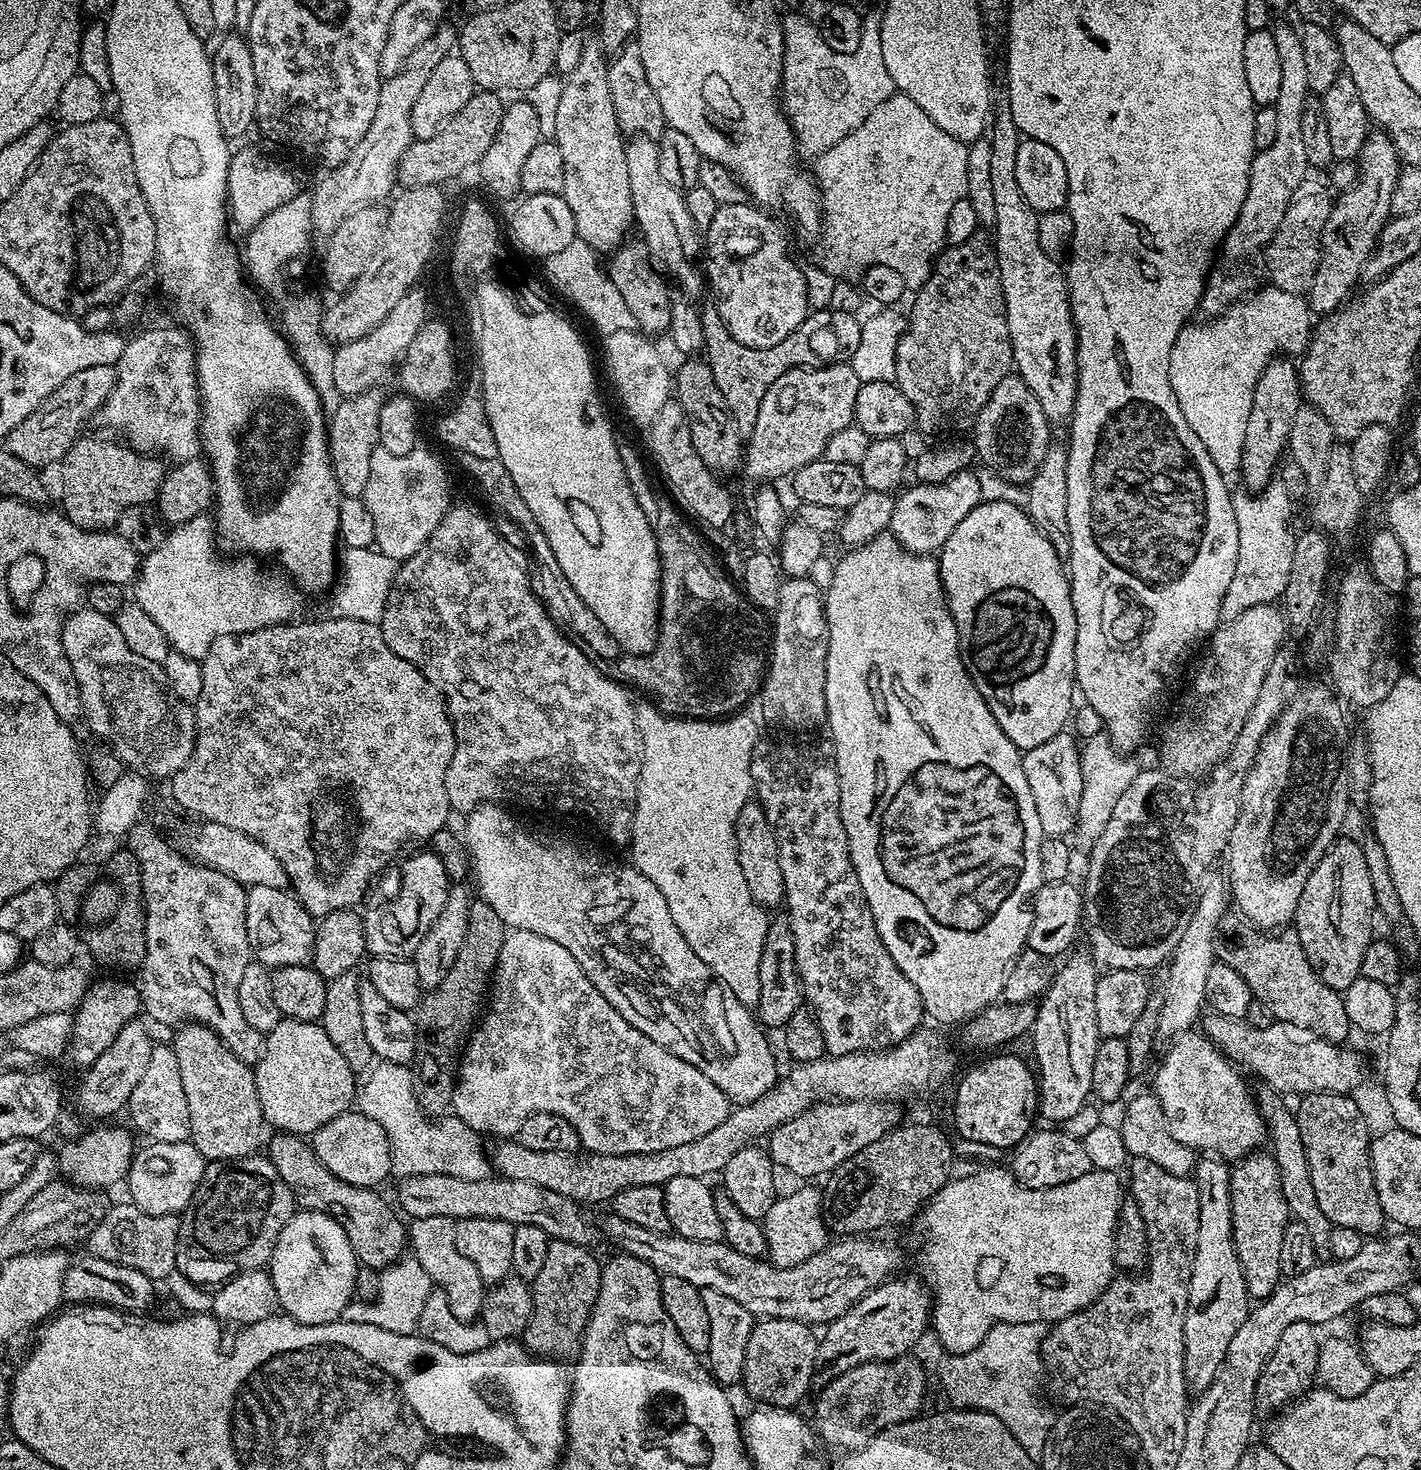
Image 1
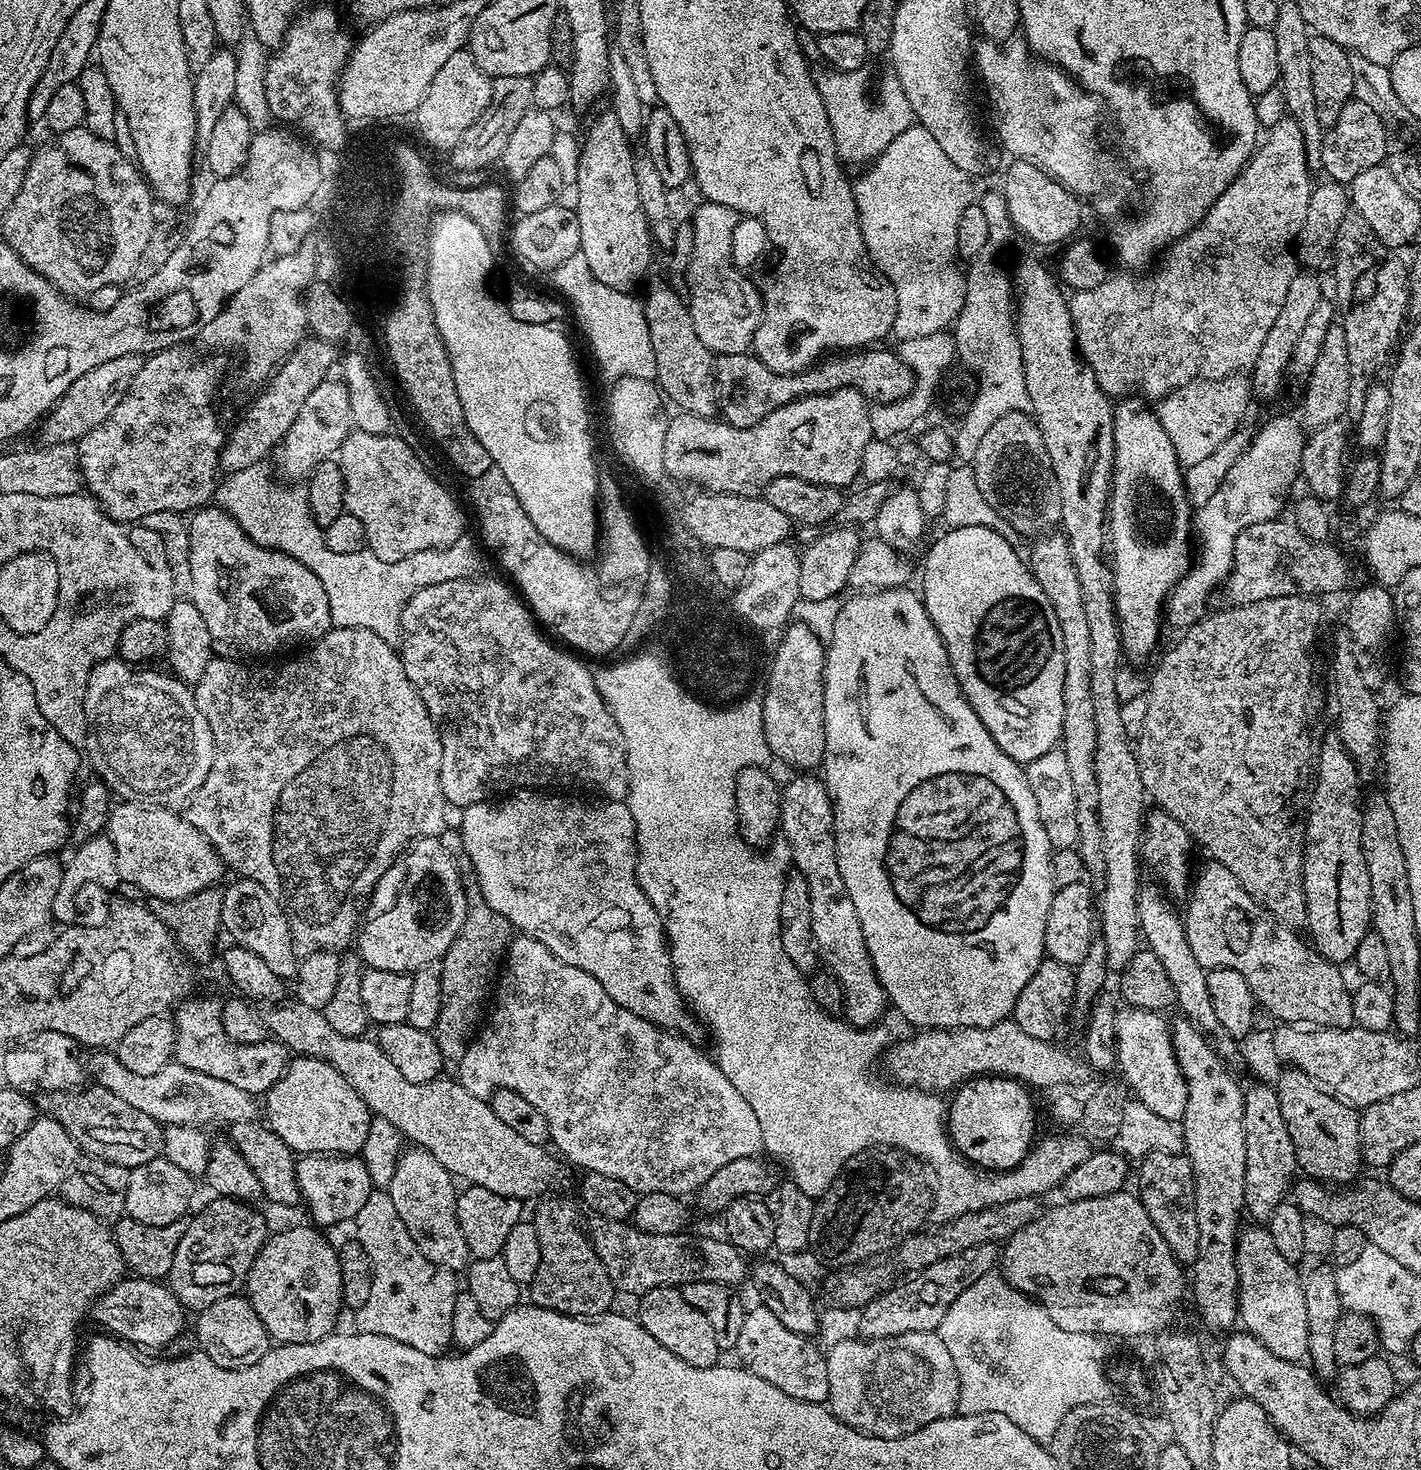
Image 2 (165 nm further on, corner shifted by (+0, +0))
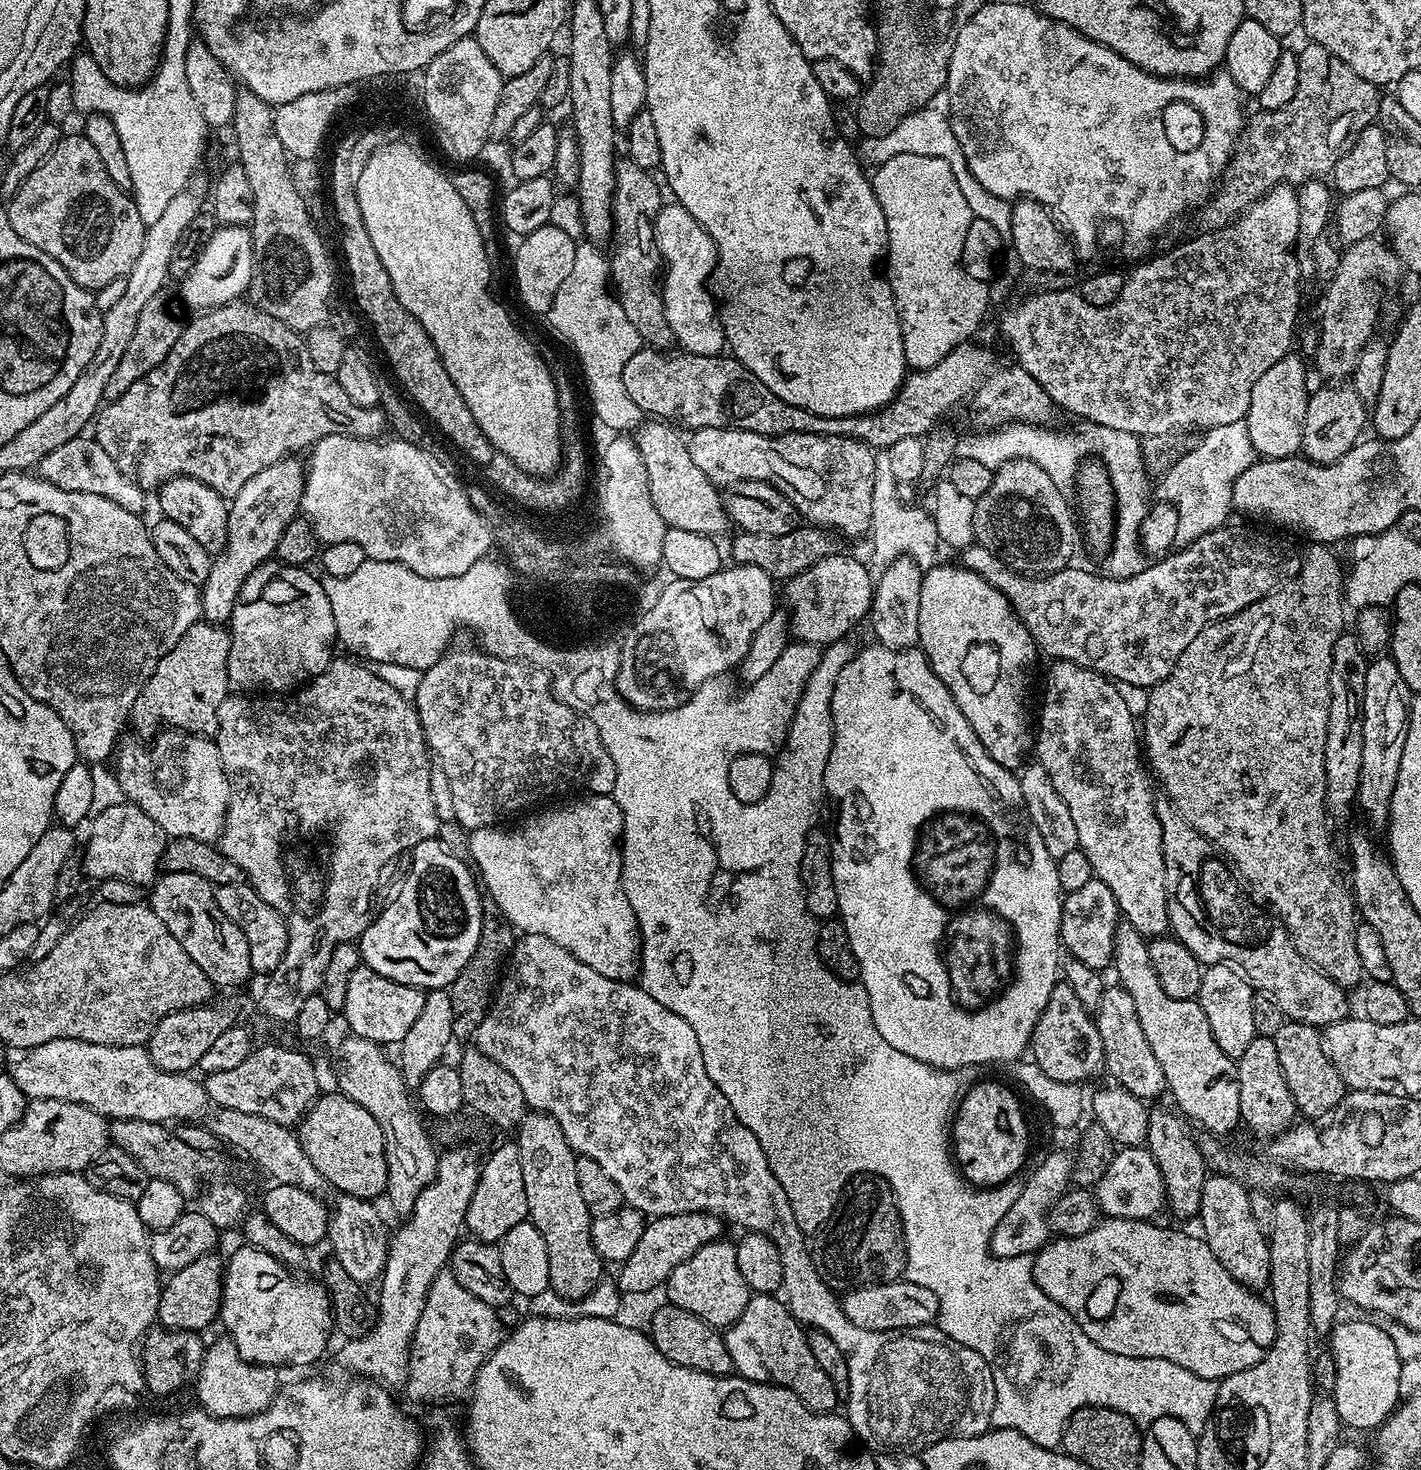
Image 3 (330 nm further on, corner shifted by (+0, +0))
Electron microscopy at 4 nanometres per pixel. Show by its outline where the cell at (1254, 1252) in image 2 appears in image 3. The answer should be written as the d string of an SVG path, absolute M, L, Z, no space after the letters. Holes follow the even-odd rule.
M1209 1175L1202 1186L1202 1206L1198 1223L1204 1227L1202 1239L1214 1250L1214 1258L1230 1270L1239 1284L1253 1290L1264 1290L1270 1278L1270 1250L1265 1232L1258 1230L1250 1210L1249 1189L1237 1177Z

